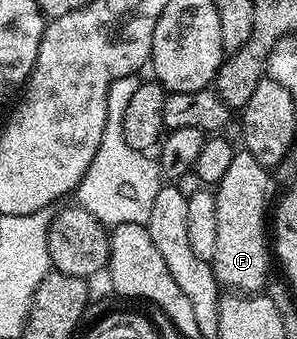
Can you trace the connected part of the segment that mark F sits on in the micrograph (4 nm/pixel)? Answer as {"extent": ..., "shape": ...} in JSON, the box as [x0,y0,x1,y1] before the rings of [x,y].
{"extent":[212,150,274,293],"shape":[[[239,150],[232,157],[232,166],[224,172],[224,181],[216,185],[216,253],[212,260],[214,275],[223,288],[234,293],[258,293],[265,288],[271,278],[270,259],[272,263],[272,243],[268,238],[268,212],[272,207],[270,194],[274,191],[274,179],[271,172],[256,157],[246,150]]]}

